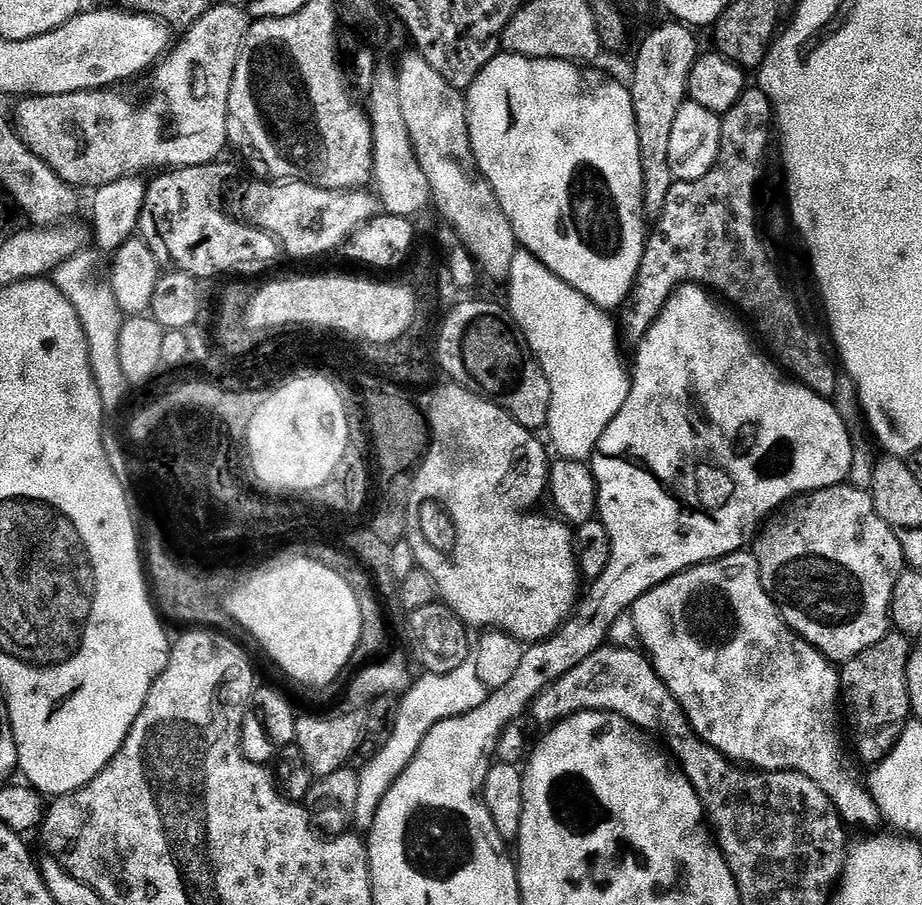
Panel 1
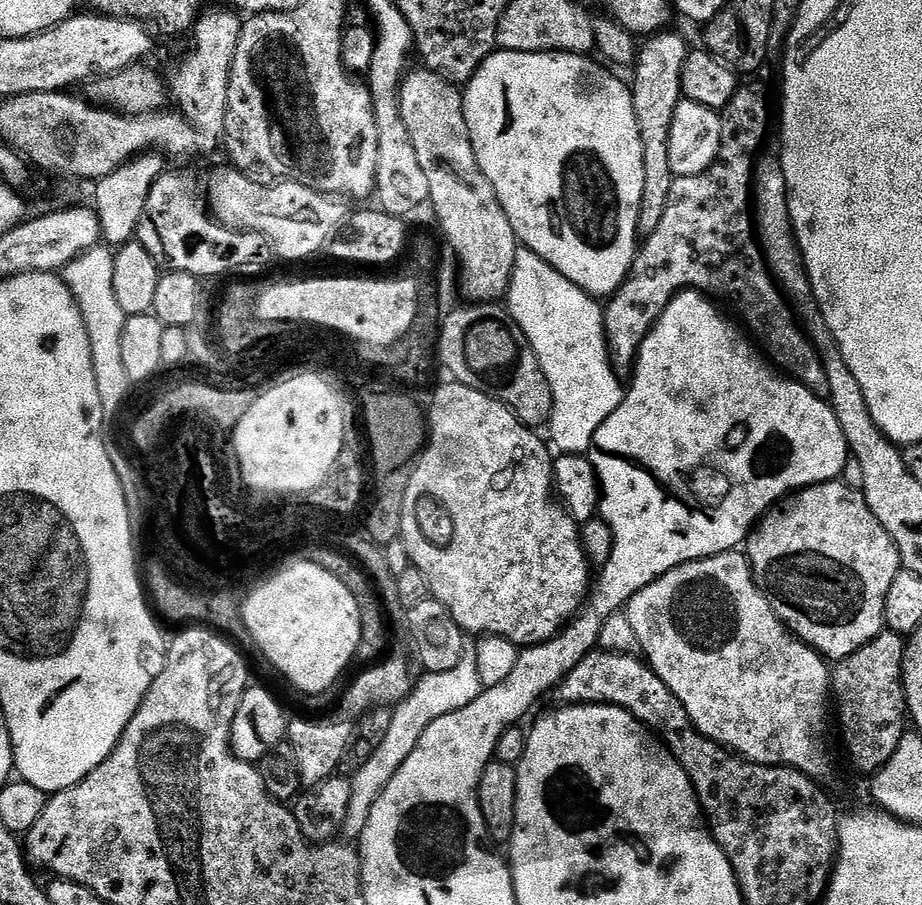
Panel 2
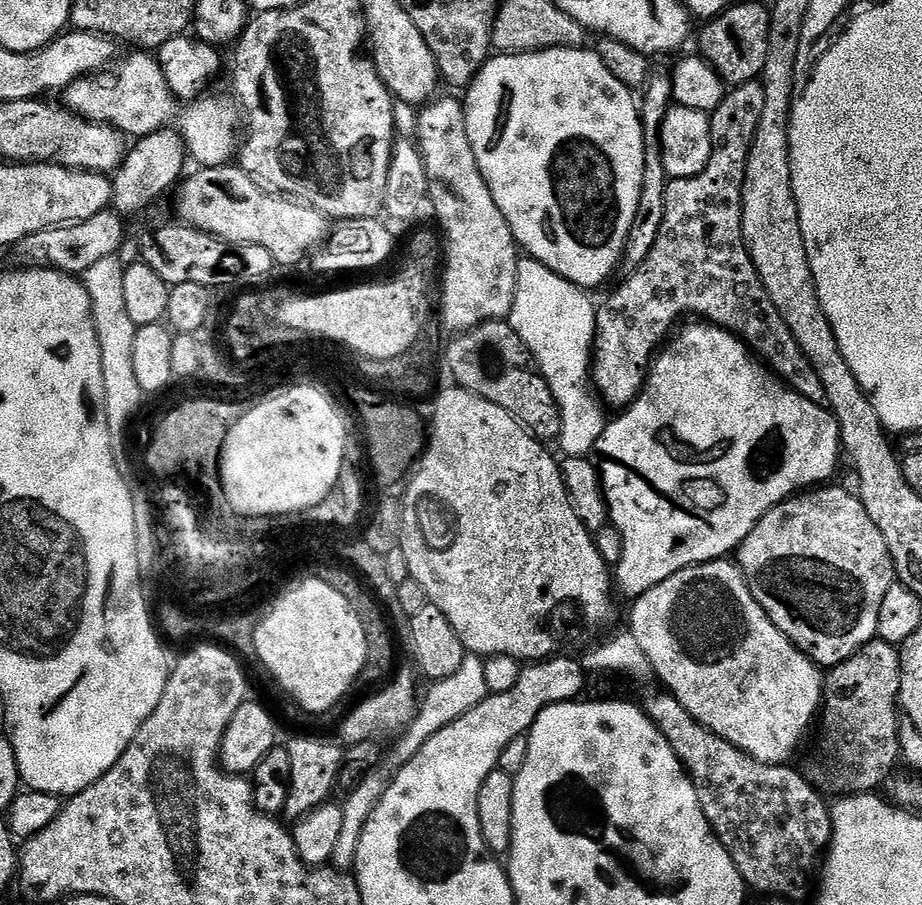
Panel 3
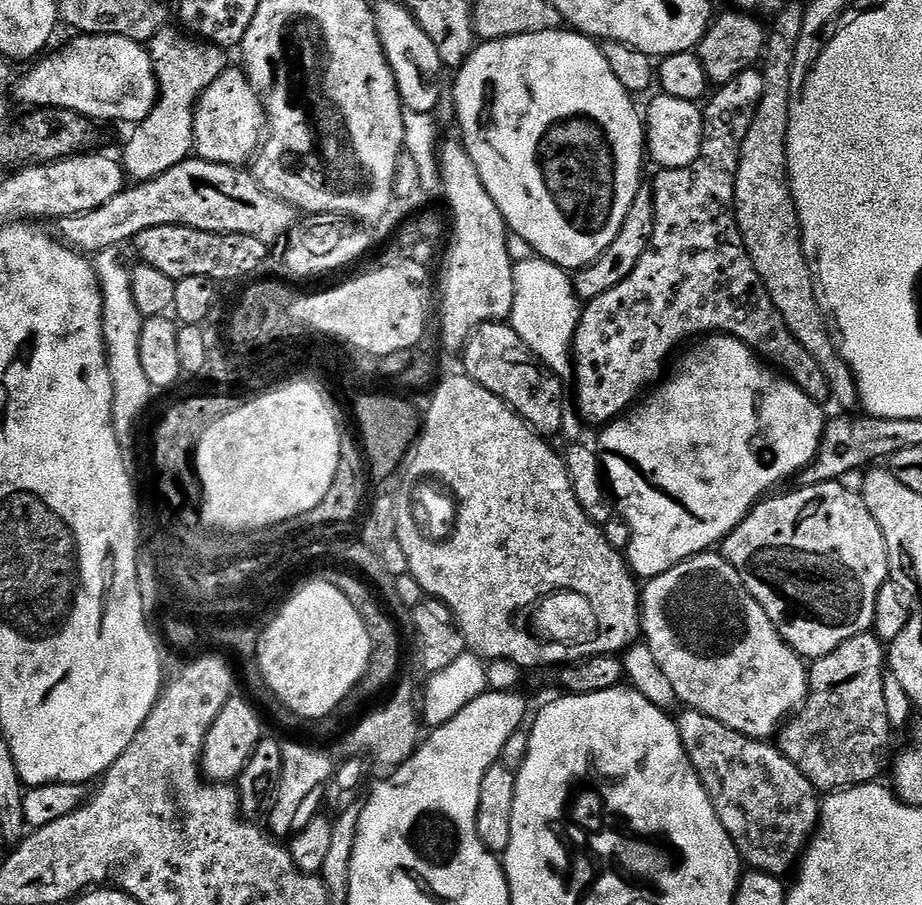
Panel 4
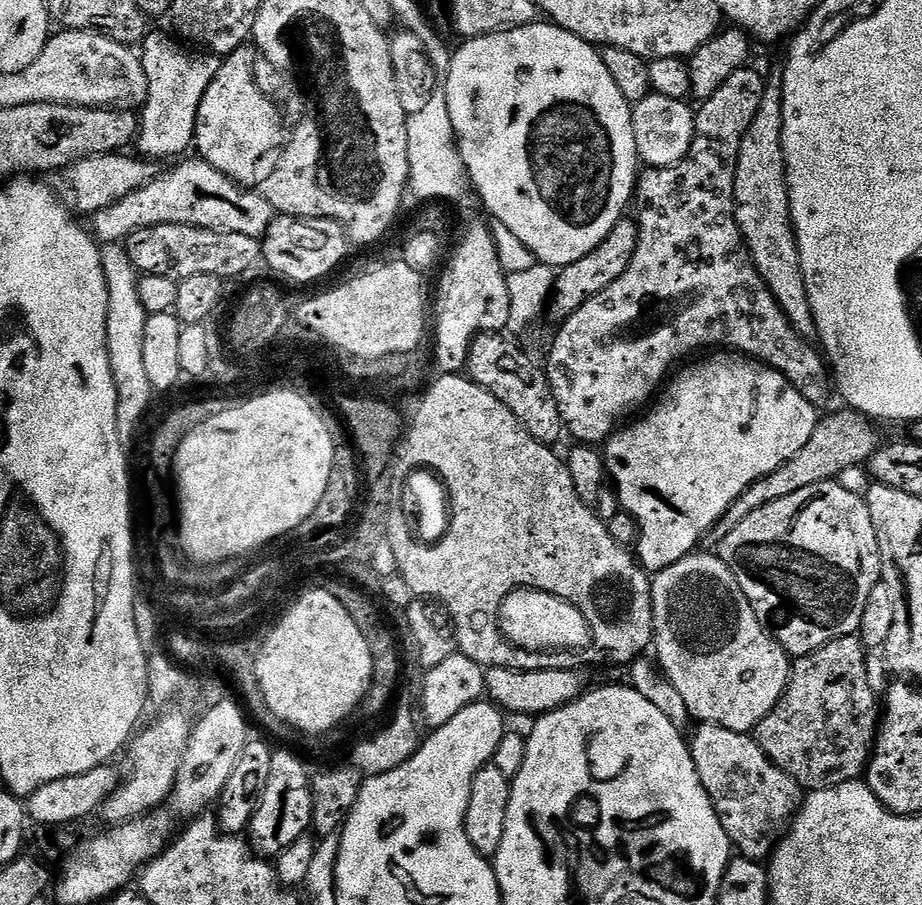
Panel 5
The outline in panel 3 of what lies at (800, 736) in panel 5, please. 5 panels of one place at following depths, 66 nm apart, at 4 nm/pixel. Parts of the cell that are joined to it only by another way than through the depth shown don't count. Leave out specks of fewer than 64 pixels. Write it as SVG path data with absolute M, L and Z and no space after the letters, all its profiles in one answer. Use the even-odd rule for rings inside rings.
M879 638L872 640L869 644L864 645L860 651L847 656L840 664L831 665L827 669L826 675L822 680L822 707L818 712L818 728L820 724L820 752L825 756L824 760L824 776L828 779L828 784L834 791L840 792L836 794L872 794L877 791L876 788L880 783L883 785L893 773L892 767L898 764L900 757L899 748L899 722L901 713L898 711L898 697L900 694L900 654L893 645L888 644Z

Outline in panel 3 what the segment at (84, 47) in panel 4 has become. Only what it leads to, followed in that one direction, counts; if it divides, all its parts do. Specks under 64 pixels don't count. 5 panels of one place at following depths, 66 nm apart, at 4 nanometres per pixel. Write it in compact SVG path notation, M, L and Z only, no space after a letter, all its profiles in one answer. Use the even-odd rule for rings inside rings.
M132 50L128 60L113 63L95 74L83 75L63 89L63 103L93 124L108 124L117 133L129 132L132 138L148 136L165 127L177 115L177 96L166 82L159 59L148 50ZM113 67L113 68L112 68Z

